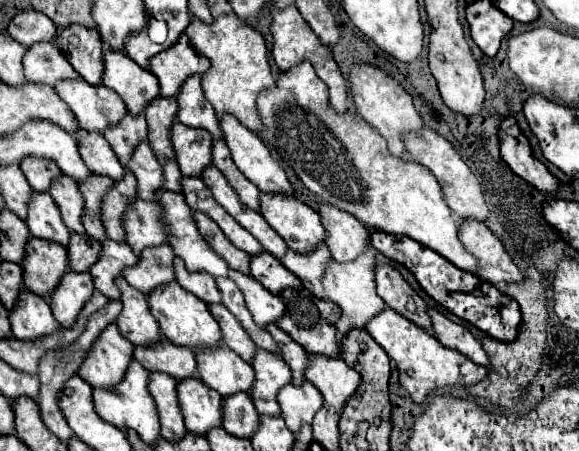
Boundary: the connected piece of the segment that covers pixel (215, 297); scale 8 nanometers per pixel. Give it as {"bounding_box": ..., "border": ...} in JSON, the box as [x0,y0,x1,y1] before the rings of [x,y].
{"bounding_box":[175,259,221,305],"border":[[[175,259],[175,279],[177,283],[187,289],[189,293],[193,293],[195,297],[199,297],[201,301],[213,305],[213,303],[221,303],[221,293],[217,289],[217,283],[215,279],[211,279],[209,275],[195,275],[195,273],[189,273],[185,269],[185,263],[183,259]]]}

